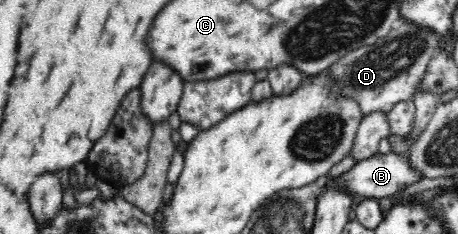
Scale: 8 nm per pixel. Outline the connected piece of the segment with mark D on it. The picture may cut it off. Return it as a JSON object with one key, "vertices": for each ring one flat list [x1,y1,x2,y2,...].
{"vertices":[[405,21,375,44,347,52,325,72,337,84,341,94,357,100,364,117,378,110,386,112,397,102,408,100,418,92,430,59,442,50,442,41,438,32]]}

